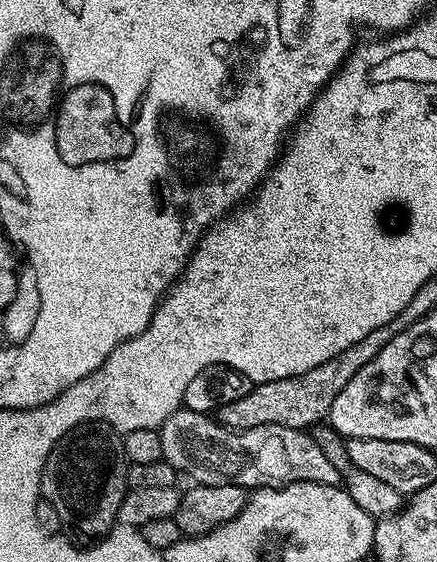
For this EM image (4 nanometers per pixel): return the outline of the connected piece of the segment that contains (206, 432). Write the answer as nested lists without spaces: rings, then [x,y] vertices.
[[[181,409],[173,412],[159,427],[162,441],[163,462],[169,463],[181,476],[189,475],[195,484],[203,487],[214,485],[238,484],[249,489],[262,487],[283,487],[290,483],[318,483],[338,485],[341,482],[340,471],[332,465],[315,436],[307,430],[268,424],[248,428],[244,431],[231,430],[221,425],[207,412]]]

